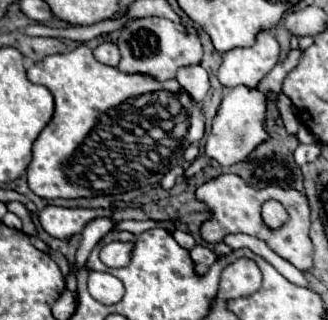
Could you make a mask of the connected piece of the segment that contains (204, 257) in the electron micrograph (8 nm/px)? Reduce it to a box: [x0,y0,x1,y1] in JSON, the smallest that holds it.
[189,246,217,276]

